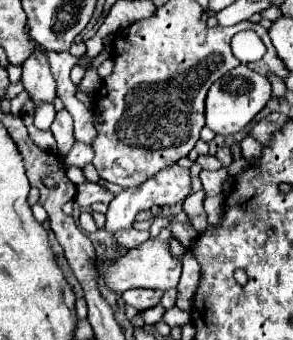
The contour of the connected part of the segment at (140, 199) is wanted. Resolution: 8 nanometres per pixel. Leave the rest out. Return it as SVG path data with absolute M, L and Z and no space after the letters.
M171 165L169 169L163 169L157 177L149 179L147 183L139 185L139 187L131 187L131 189L123 189L111 203L109 203L109 211L107 211L107 221L105 221L105 231L107 233L115 233L115 231L123 231L127 227L133 227L135 217L139 211L143 209L151 209L153 205L175 205L179 201L183 201L187 195L191 193L191 177L187 169L181 169L179 165Z

